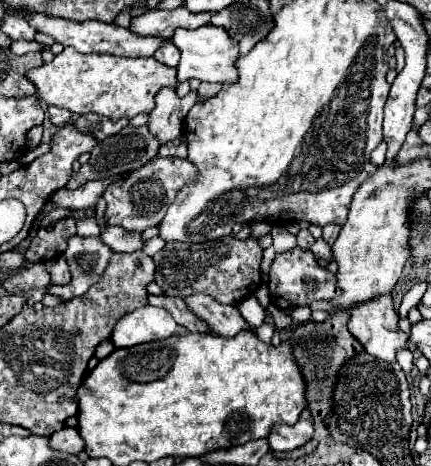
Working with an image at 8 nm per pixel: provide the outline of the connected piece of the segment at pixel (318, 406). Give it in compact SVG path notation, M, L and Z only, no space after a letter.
M347 311L347 315L331 315L323 323L311 321L307 325L299 325L289 333L289 337L293 339L295 359L301 367L305 383L307 383L307 409L311 411L315 421L323 421L325 415L331 413L331 403L333 403L331 391L333 391L333 385L337 379L337 371L343 367L343 363L347 359L351 359L353 355L363 351L359 341L351 333L347 333L347 319L351 319L349 311Z

